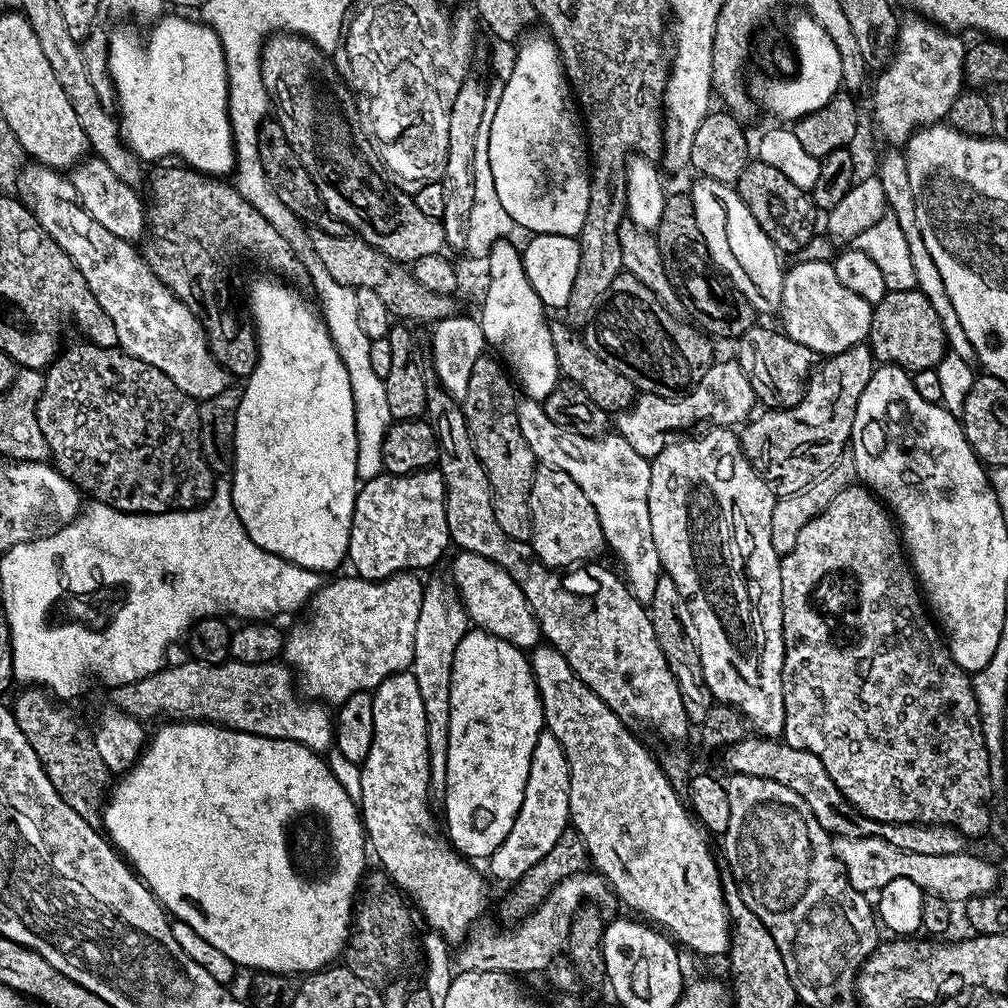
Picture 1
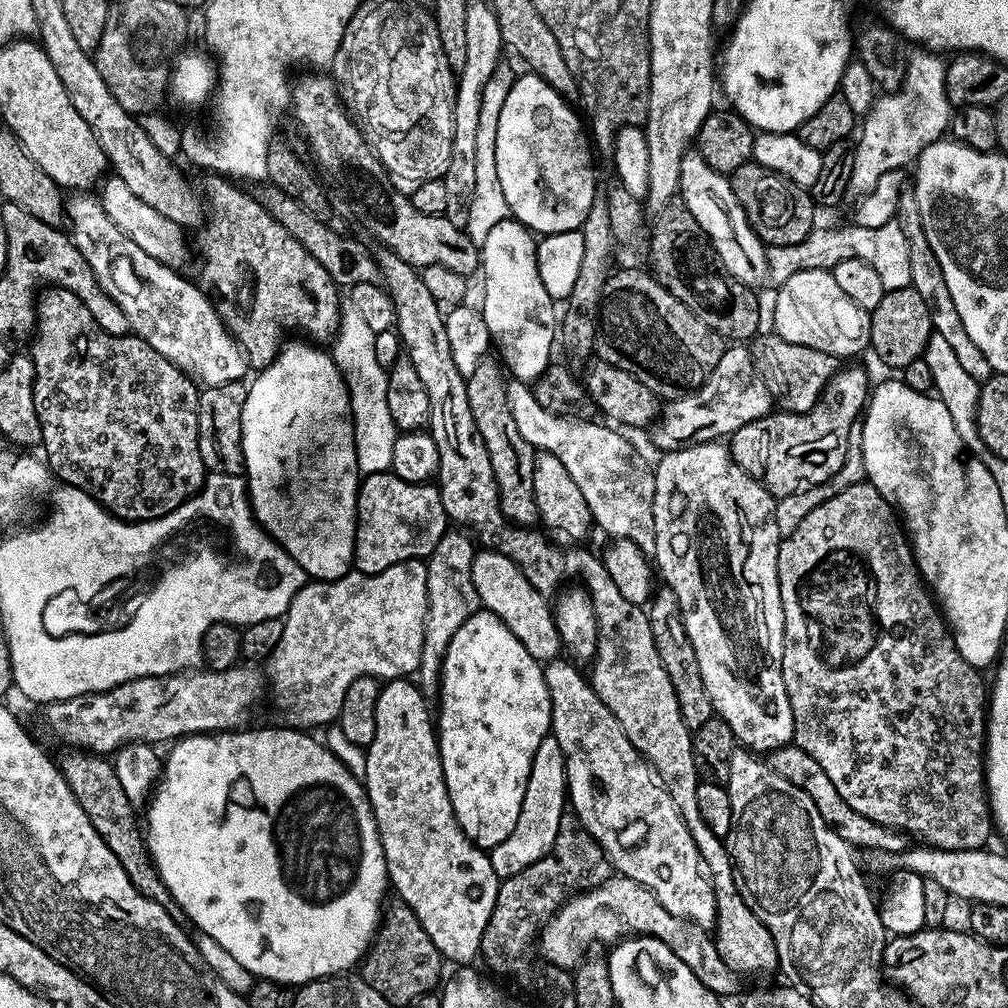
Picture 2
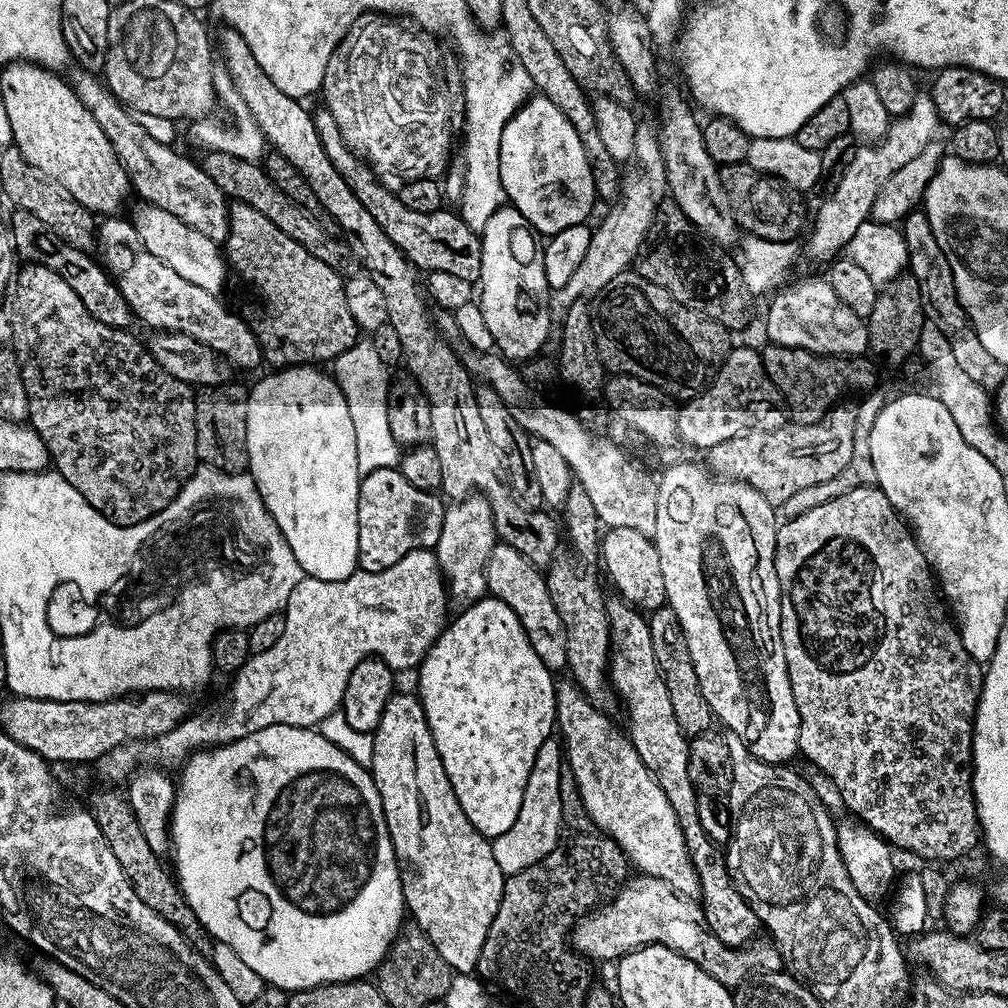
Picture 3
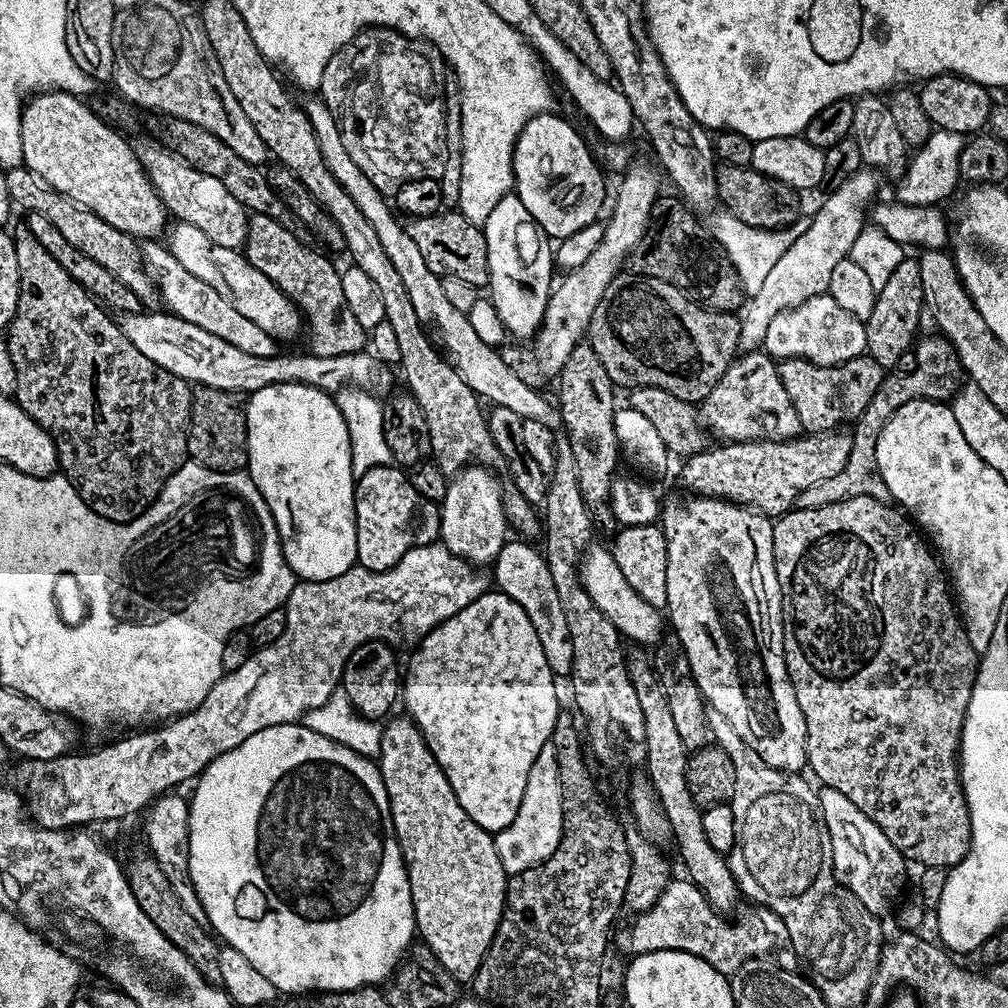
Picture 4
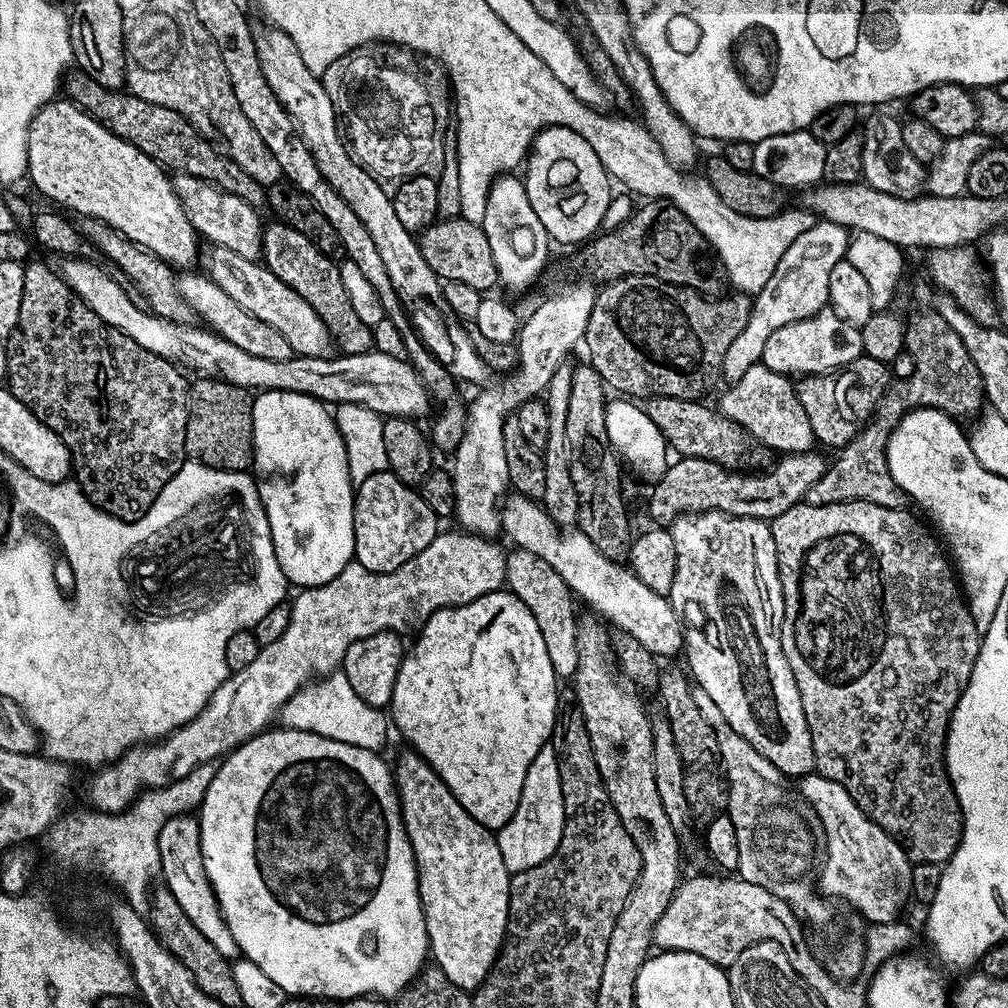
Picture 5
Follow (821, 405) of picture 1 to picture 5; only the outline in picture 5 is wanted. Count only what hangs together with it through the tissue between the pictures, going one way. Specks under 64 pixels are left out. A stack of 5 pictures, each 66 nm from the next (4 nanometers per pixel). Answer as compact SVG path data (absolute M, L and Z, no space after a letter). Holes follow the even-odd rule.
M818 452L784 454L777 459L780 461L776 465L773 463L767 470L756 471L723 468L713 460L693 456L673 459L663 478L651 485L648 512L660 526L671 525L679 516L698 512L724 512L728 516L749 516L771 522L778 514L801 503L810 486L814 486L829 469L829 461L824 461Z

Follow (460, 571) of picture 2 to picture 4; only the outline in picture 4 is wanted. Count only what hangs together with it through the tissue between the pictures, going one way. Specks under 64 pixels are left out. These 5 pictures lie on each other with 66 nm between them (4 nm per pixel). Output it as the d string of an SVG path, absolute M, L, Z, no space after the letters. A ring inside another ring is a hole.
M466 467L449 479L446 498L438 504L439 543L473 566L491 565L510 536L508 519L504 513L504 488L496 475L491 468Z

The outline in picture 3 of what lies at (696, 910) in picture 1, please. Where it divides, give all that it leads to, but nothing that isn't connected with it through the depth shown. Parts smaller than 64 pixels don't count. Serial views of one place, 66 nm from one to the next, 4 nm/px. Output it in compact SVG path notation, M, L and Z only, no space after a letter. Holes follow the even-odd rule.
M561 683L556 689L556 723L566 753L567 771L574 774L576 789L590 818L618 842L625 856L635 867L636 864L640 867L643 875L661 879L682 896L699 897L698 874L690 862L682 826L674 818L662 786L646 770L627 735L612 725L609 713L597 708L575 683L567 683Z

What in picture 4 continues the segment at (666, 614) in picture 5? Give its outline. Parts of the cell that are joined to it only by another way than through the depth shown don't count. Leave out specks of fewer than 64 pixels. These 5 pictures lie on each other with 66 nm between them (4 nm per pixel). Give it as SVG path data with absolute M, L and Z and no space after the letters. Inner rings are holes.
M598 544L591 545L581 557L578 571L583 588L590 594L594 604L614 622L614 626L619 629L625 639L630 638L640 643L637 644L640 646L648 646L644 644L654 646L660 642L664 634L664 630L662 630L663 613L658 608L648 604L630 586L609 549L605 547L603 549Z

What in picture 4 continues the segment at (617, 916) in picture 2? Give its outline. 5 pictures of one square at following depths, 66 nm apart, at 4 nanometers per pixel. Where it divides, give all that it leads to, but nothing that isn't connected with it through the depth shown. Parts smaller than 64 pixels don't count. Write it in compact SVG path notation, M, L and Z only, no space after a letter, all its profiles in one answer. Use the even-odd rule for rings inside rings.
M687 878L671 879L658 902L646 912L639 913L629 936L620 938L622 945L632 950L633 955L650 951L682 950L708 962L718 972L731 976L742 962L757 959L763 955L762 948L776 948L788 939L788 931L778 916L768 908L754 906L746 914L737 915L734 922L712 908L697 888Z

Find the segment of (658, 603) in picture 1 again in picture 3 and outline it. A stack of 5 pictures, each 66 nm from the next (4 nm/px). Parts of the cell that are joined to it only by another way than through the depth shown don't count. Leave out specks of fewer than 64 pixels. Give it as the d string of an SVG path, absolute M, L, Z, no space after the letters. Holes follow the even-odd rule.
M665 606L653 611L647 617L647 622L650 630L650 643L654 646L654 658L658 662L660 677L666 682L666 690L670 690L670 703L674 706L674 718L678 718L678 726L682 726L685 736L693 738L700 732L711 729L714 717L702 694L698 674L694 674L694 662L690 658L684 631L678 622L678 614L674 614L672 608Z

